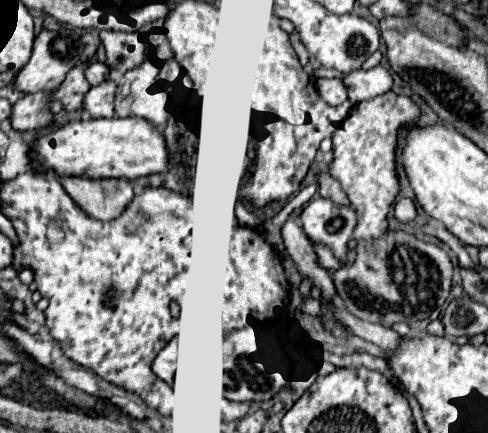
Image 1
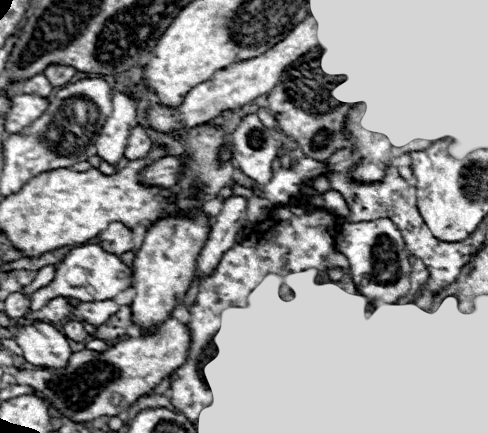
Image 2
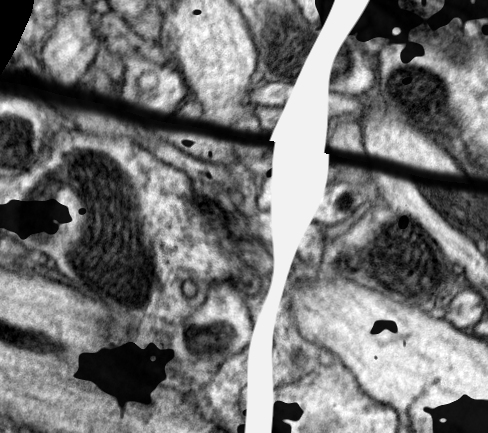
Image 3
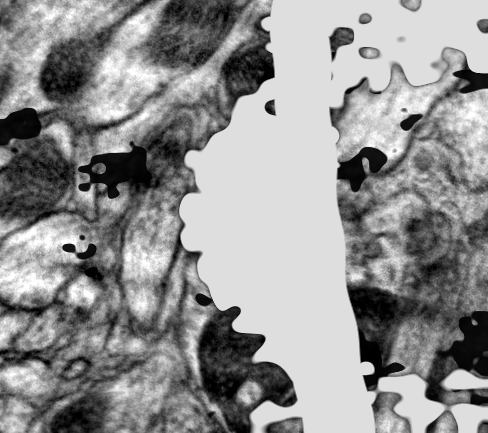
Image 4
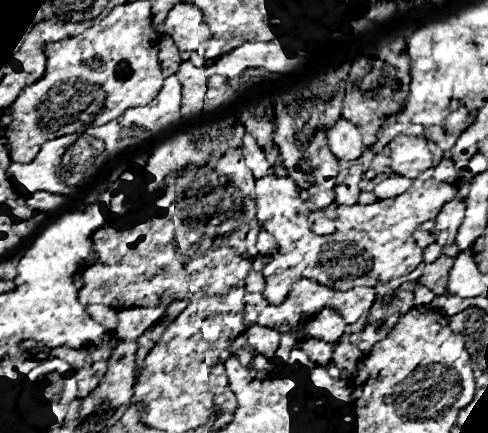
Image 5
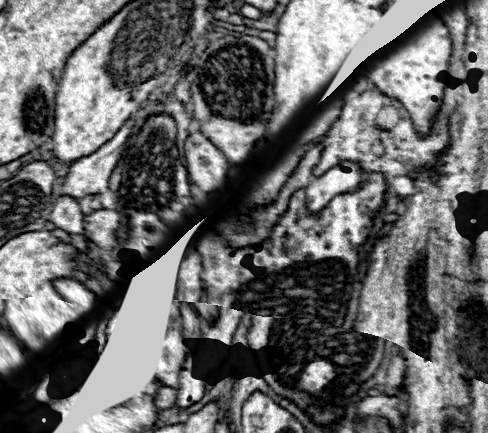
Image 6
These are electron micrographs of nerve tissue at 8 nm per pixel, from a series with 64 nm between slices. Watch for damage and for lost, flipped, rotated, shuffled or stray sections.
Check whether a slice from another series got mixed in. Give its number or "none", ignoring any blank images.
5

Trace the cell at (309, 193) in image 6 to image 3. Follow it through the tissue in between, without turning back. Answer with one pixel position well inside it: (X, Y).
(221, 329)

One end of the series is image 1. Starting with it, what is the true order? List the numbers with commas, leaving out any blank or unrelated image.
1, 2, 3, 4, 6

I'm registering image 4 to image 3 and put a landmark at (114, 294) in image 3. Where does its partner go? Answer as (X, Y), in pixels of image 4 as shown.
(382, 333)

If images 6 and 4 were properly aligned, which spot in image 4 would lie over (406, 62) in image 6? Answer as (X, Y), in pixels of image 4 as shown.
(478, 111)

